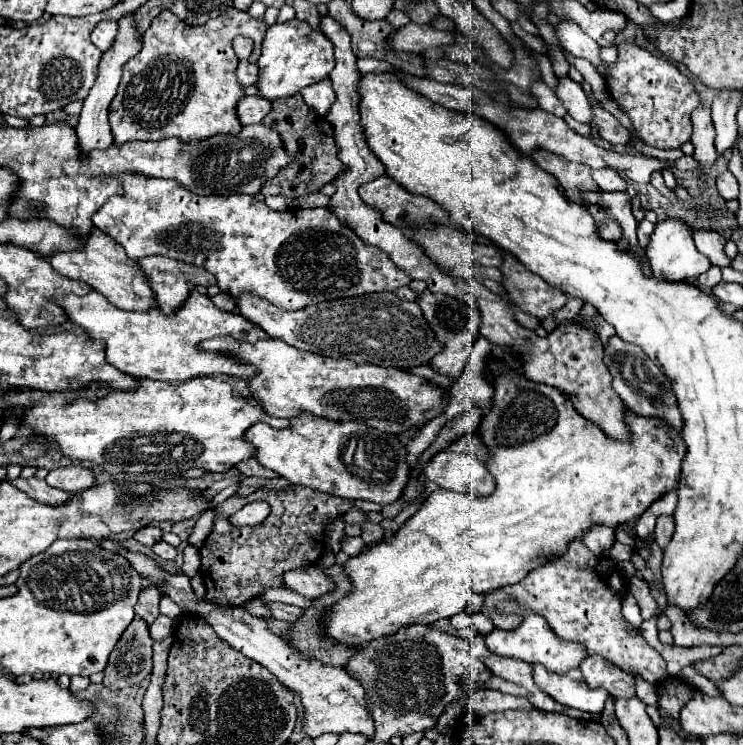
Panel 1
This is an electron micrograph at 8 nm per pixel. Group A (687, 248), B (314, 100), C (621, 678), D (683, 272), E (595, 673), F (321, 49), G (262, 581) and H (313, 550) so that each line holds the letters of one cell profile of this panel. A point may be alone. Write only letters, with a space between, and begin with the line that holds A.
A D
B
C E
F
G H

